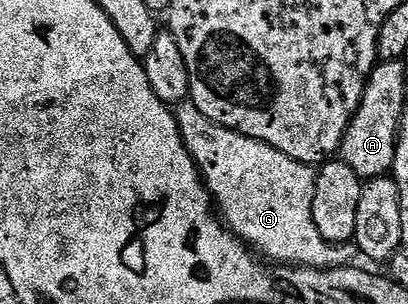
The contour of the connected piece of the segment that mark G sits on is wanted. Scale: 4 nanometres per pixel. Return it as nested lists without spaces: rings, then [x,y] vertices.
[[[193,101],[181,103],[177,107],[176,117],[184,144],[194,157],[202,179],[206,181],[206,187],[210,190],[210,196],[214,199],[223,223],[263,259],[274,264],[305,264],[318,270],[349,266],[355,261],[356,250],[353,245],[344,242],[326,243],[324,236],[320,236],[320,228],[316,228],[316,220],[312,220],[312,200],[318,183],[318,175],[313,165],[297,162],[295,158],[284,156],[284,152],[260,140],[237,134],[234,130],[208,120],[208,116],[204,116],[204,112],[200,112],[200,108],[196,108]]]

